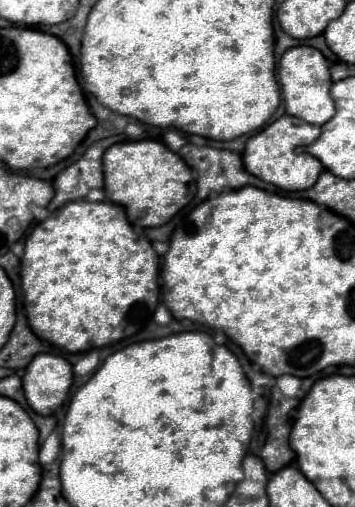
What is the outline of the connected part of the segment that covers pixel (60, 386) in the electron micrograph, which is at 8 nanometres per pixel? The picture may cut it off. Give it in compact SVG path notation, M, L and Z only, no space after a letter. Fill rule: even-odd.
M41 353L27 365L23 375L25 399L35 413L53 415L55 409L67 399L71 383L71 365L59 355Z

